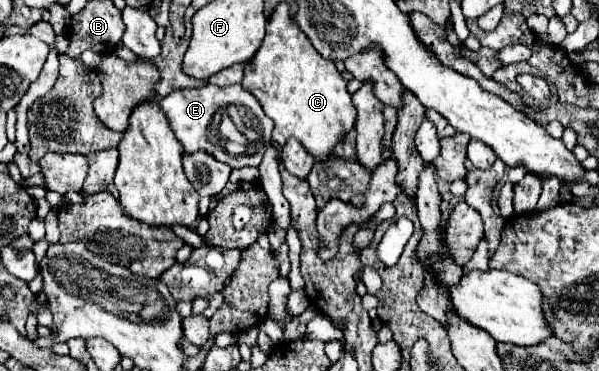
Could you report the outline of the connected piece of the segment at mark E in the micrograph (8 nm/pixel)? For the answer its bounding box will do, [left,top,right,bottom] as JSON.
[160,84,272,168]

